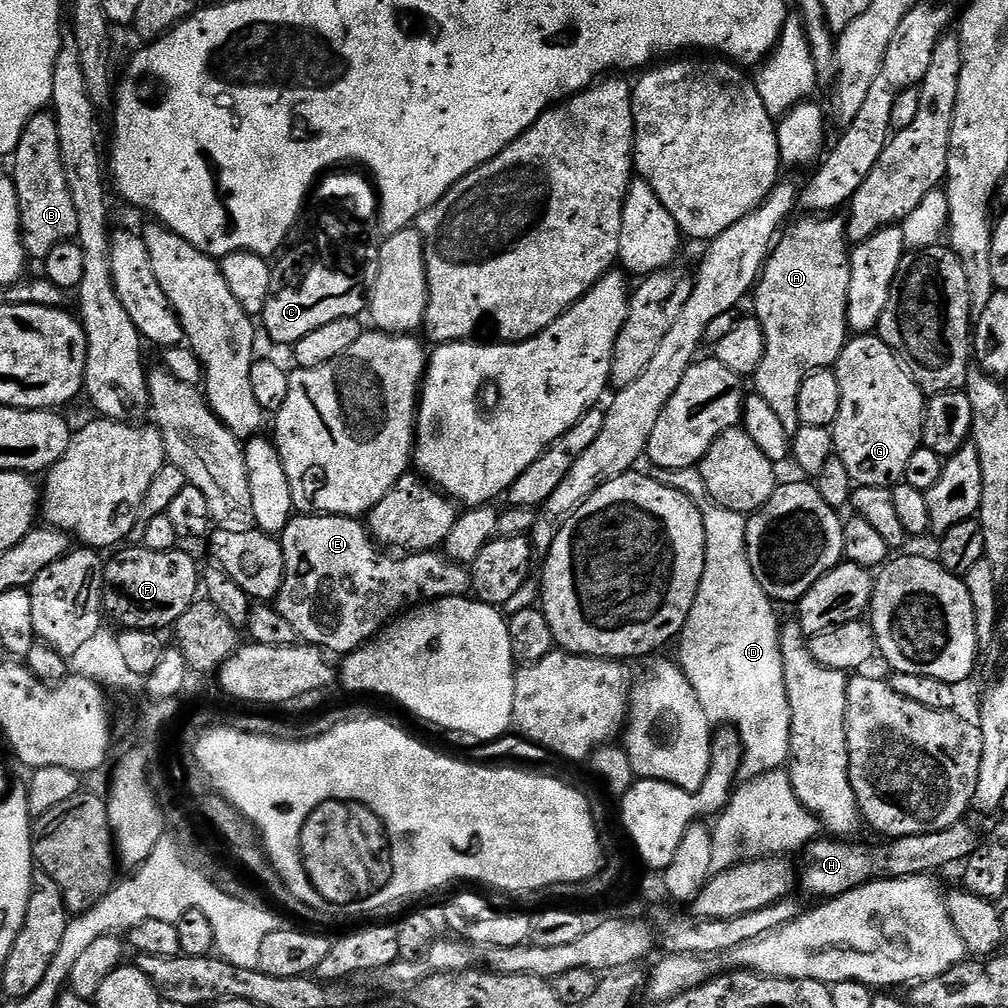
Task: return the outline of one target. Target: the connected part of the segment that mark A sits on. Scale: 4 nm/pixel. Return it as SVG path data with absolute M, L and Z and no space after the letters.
M808 214L803 218L805 220L798 221L792 229L789 227L777 239L754 289L754 315L764 327L766 338L764 357L754 377L754 392L766 398L767 404L774 409L774 414L778 414L782 426L786 426L790 434L796 433L801 426L798 390L802 390L802 382L812 372L831 369L850 339L848 295L852 257L845 217L840 214Z

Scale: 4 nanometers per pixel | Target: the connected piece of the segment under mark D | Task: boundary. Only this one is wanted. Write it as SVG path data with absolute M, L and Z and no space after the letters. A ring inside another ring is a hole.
M699 467L682 470L652 468L650 475L659 484L668 484L686 494L695 502L696 509L702 514L706 526L706 566L690 618L680 631L680 658L678 665L694 688L706 717L712 726L731 726L740 735L740 746L744 753L740 762L740 776L753 780L767 772L783 769L790 754L790 702L788 701L788 682L784 656L780 653L780 624L776 621L774 601L758 586L754 570L750 566L746 546L745 513L726 510L710 498L706 482L702 482Z

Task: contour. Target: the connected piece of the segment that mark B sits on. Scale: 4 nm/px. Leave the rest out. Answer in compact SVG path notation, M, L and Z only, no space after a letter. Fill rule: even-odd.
M51 111L39 112L28 123L10 163L12 163L10 175L13 182L16 183L16 197L20 207L20 238L24 242L24 251L31 259L33 256L36 262L42 262L50 254L50 250L54 250L54 246L58 246L58 242L73 239L78 230L78 210L75 209L74 198L70 196L58 126L55 115Z

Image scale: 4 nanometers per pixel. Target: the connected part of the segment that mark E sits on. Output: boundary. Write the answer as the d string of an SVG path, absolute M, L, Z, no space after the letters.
M293 515L292 521L284 527L282 543L284 581L274 607L280 611L282 618L287 618L294 625L296 635L303 643L328 654L355 652L361 644L367 644L389 621L399 617L405 610L421 602L441 600L444 596L468 596L472 588L471 571L447 554L436 550L389 554L373 540L372 533L359 519L350 516Z

